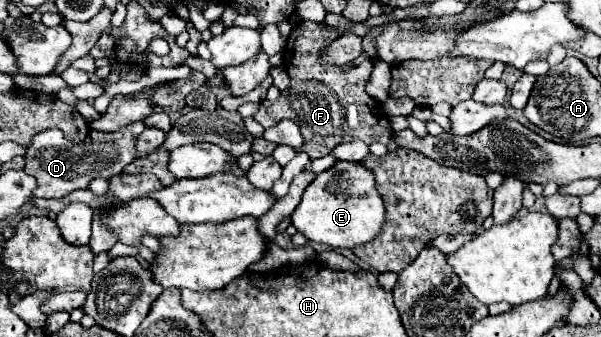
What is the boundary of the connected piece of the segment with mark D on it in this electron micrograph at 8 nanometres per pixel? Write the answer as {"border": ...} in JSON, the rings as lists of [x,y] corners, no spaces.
{"border":[[[137,121],[131,127],[123,127],[123,131],[115,131],[111,135],[91,131],[87,141],[73,143],[63,137],[59,129],[47,129],[35,135],[33,143],[27,147],[25,153],[25,173],[37,179],[37,187],[33,191],[35,197],[45,199],[61,199],[75,189],[87,189],[93,175],[97,177],[113,177],[123,171],[135,159],[135,135],[133,131],[143,131],[145,123]]]}

